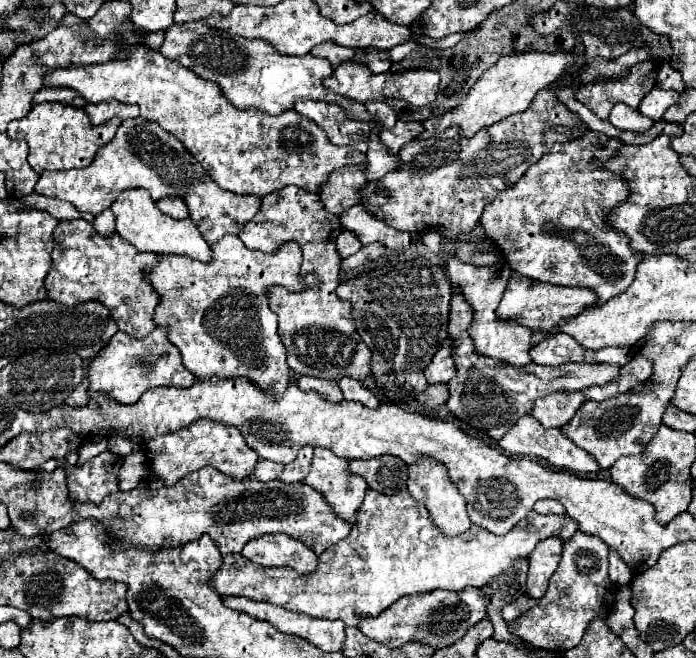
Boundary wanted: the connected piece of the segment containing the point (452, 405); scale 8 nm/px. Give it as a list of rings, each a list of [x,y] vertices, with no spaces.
[[[452,296],[448,334],[456,342],[452,354],[456,364],[456,376],[448,382],[450,396],[446,408],[450,414],[460,418],[460,422],[474,426],[492,440],[500,440],[522,414],[530,412],[536,398],[558,390],[574,392],[590,386],[608,384],[608,380],[616,380],[620,372],[620,368],[612,368],[612,364],[564,364],[564,368],[544,368],[534,362],[530,362],[526,370],[516,370],[506,362],[492,360],[474,352],[474,344],[466,332],[470,322],[472,310],[468,308],[468,304],[460,296]]]

